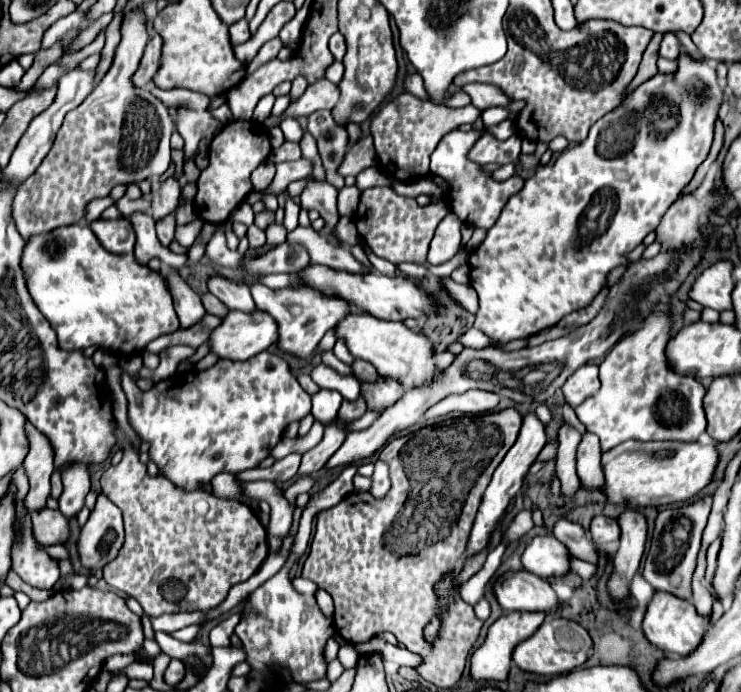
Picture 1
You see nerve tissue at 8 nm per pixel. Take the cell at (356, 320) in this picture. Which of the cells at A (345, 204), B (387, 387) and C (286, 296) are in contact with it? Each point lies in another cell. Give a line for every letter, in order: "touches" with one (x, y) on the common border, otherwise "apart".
A: apart
B: touches (394, 379)
C: touches (341, 319)

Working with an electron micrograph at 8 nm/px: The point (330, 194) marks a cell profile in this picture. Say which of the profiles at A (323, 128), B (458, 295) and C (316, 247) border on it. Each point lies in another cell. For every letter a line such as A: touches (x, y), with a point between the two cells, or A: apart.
A: touches (331, 184)
B: apart
C: touches (327, 240)

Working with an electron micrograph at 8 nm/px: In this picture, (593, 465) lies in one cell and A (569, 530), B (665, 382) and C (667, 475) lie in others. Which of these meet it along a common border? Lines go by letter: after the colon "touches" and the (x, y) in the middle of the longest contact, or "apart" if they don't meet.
A: apart
B: touches (598, 439)
C: touches (602, 471)

